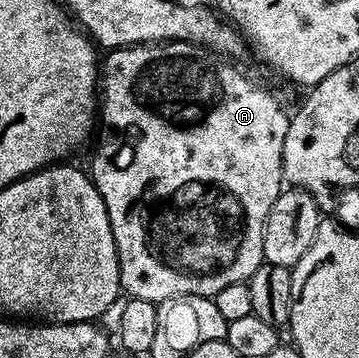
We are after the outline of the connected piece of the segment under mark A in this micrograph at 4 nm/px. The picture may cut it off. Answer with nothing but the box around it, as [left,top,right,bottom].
[89,43,289,304]

